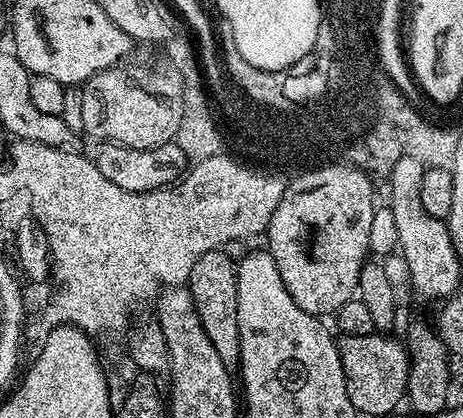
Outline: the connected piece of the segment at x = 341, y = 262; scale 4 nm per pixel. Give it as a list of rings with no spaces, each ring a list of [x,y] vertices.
[[[343,163],[343,164],[344,165],[324,165],[321,167],[321,169],[310,169],[314,167],[308,167],[305,168],[308,169],[305,171],[305,173],[298,174],[297,177],[293,179],[293,181],[289,180],[287,184],[285,184],[284,194],[282,195],[282,199],[278,203],[278,207],[274,211],[274,215],[270,219],[270,223],[268,224],[266,230],[266,238],[268,237],[268,242],[266,242],[267,251],[274,259],[274,263],[278,263],[278,275],[282,275],[282,283],[286,283],[286,291],[290,291],[290,299],[294,299],[294,303],[298,303],[298,307],[302,311],[306,311],[307,313],[313,313],[315,317],[319,317],[319,318],[323,318],[325,316],[324,313],[328,313],[328,315],[335,314],[336,309],[338,307],[342,307],[342,303],[346,303],[347,301],[353,300],[353,298],[357,296],[358,293],[357,285],[359,283],[360,268],[362,265],[364,265],[366,258],[369,256],[370,253],[370,250],[368,248],[368,244],[370,243],[370,219],[374,219],[374,211],[377,208],[374,202],[372,202],[372,182],[374,181],[373,178],[369,176],[368,173],[364,172],[361,169],[357,169],[355,165],[351,163]]]

